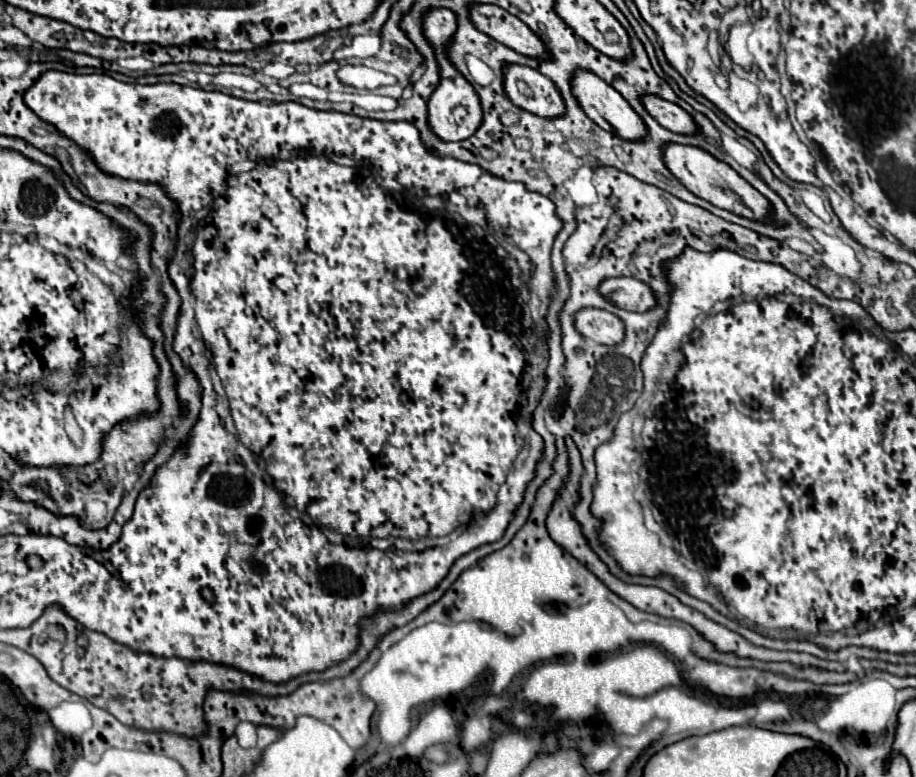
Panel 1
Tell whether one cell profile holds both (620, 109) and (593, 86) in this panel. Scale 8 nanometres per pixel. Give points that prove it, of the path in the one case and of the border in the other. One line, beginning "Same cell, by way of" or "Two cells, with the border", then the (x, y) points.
Same cell, by way of (616, 110)

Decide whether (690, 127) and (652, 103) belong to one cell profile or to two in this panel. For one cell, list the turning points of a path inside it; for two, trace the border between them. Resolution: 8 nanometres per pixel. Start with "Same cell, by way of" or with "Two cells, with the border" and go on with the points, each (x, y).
Same cell, by way of (681, 114), (667, 106)

